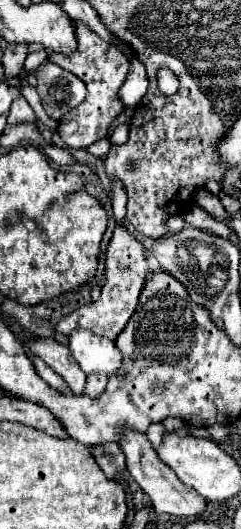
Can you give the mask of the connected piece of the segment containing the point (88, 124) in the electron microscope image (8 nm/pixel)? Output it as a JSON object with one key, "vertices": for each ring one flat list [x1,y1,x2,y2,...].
{"vertices":[[74,21,74,31,76,31,78,49,70,55,50,51,48,59,54,61,56,65,64,67,66,71,74,73,88,87,88,105,78,105,76,109,72,109,72,113,62,117,62,121,58,123,58,135,70,149,86,149,94,141,104,139,110,123,124,111,124,105,118,99,118,89,122,87,122,83,126,79,130,61,116,45,98,37,82,21]]}

